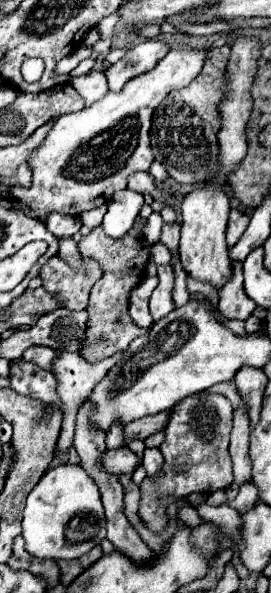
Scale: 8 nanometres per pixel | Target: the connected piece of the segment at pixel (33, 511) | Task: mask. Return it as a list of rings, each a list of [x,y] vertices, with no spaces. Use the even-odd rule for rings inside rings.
[[[80,464],[50,468],[26,500],[22,536],[26,550],[40,560],[74,560],[106,538],[106,518],[96,482]]]

